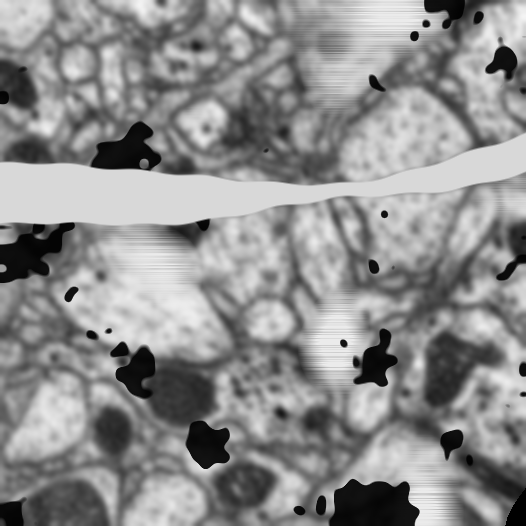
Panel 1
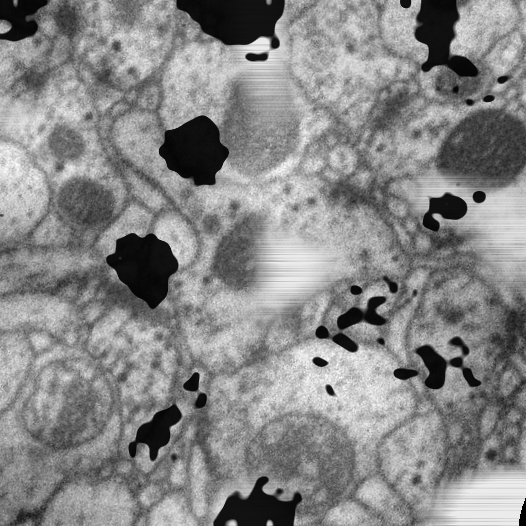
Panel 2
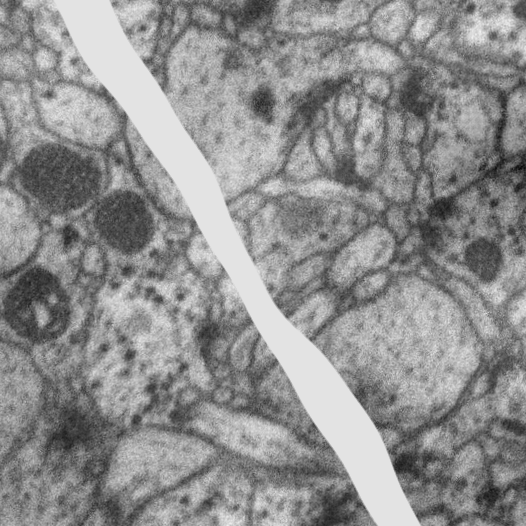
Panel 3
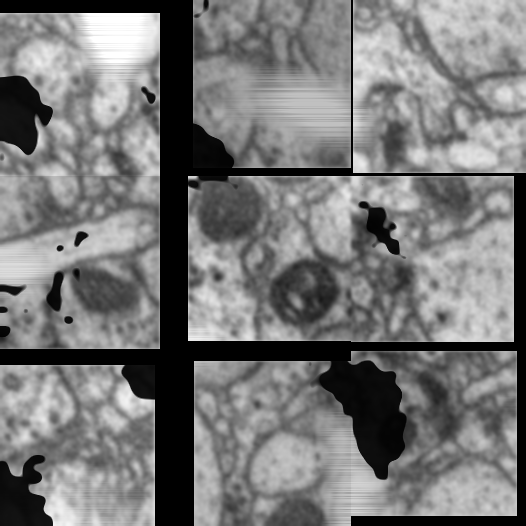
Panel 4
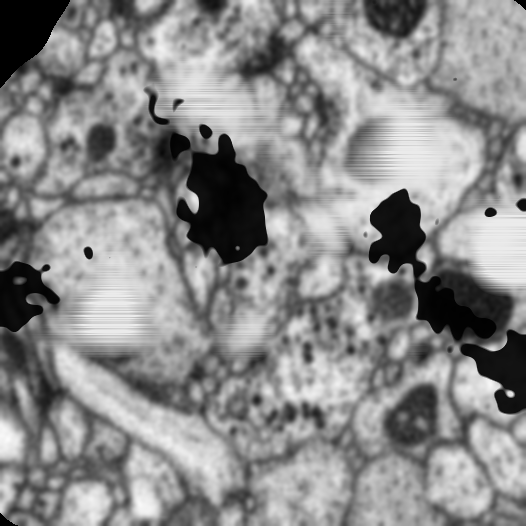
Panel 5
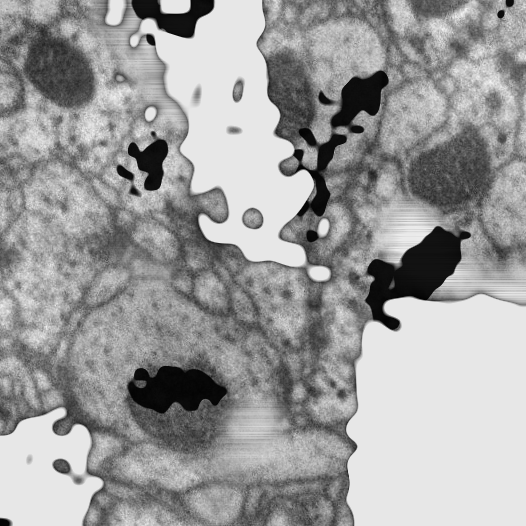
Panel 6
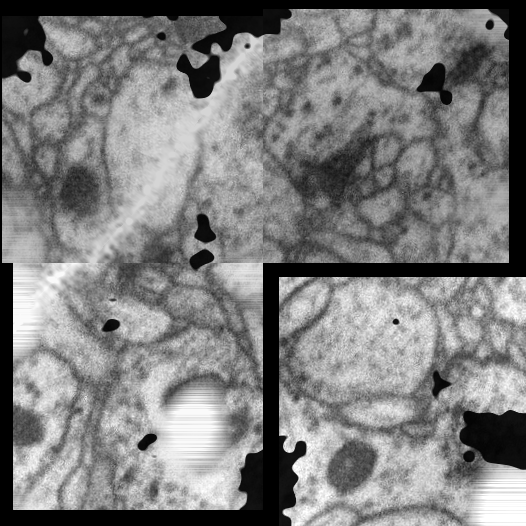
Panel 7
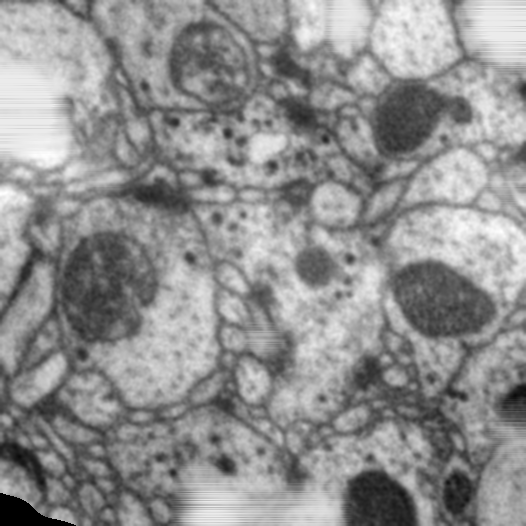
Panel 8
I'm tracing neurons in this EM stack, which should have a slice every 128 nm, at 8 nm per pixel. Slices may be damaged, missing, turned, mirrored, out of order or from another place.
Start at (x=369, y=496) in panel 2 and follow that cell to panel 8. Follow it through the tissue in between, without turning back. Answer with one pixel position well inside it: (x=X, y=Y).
(x=25, y=391)

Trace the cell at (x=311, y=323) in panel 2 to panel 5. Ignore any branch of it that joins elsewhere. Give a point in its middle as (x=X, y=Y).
(x=198, y=269)

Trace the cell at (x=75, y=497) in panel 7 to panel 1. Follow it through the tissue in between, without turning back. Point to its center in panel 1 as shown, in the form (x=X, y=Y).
(x=491, y=510)

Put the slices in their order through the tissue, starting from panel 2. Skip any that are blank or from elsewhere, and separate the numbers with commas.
2, 8, 6, 5, 3, 4, 1, 7

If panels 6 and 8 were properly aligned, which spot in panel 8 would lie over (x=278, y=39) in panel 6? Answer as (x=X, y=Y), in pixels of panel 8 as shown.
(x=479, y=325)

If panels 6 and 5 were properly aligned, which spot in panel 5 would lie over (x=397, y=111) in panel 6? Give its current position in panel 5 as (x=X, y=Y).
(x=462, y=224)

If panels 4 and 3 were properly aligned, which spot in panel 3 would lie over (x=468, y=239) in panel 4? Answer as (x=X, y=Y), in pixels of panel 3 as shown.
(x=238, y=63)

